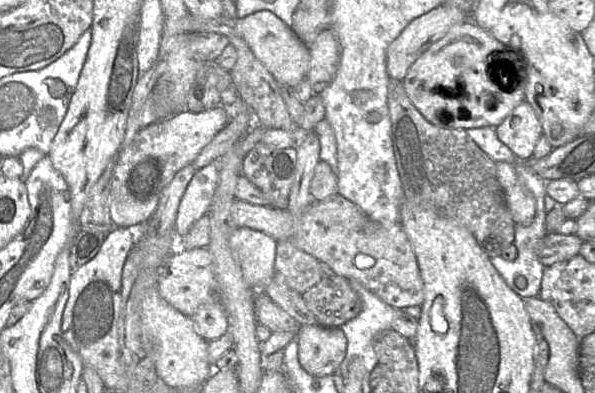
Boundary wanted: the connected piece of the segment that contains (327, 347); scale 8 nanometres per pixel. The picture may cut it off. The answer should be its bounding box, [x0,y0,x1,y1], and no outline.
[296,326,347,377]

